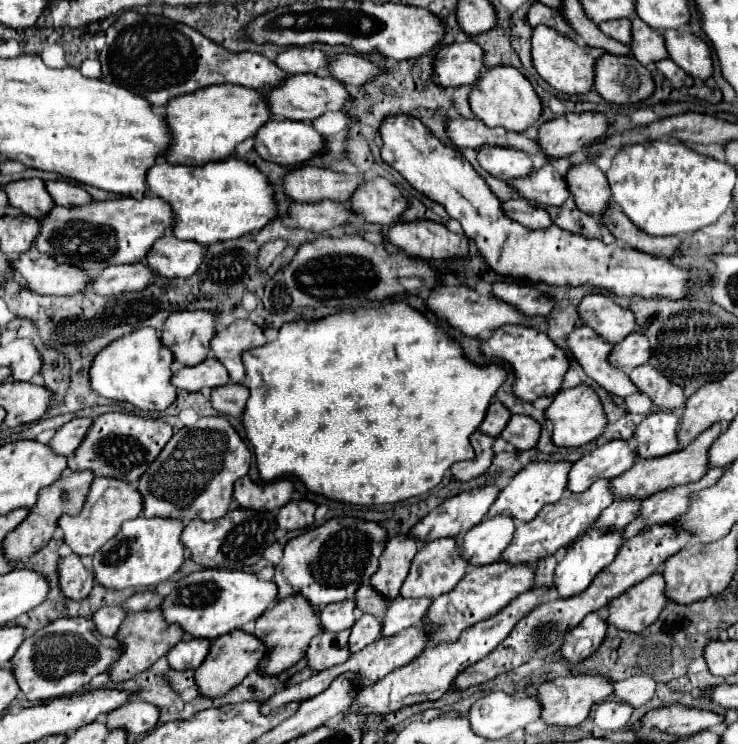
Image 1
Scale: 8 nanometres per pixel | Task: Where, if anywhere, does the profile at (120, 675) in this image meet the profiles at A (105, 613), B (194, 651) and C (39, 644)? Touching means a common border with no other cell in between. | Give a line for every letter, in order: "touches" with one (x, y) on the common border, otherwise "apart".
A: touches (120, 624)
B: touches (175, 645)
C: touches (119, 653)

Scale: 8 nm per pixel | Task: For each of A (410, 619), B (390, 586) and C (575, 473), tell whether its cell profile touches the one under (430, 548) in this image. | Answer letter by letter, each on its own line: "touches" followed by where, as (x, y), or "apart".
A: touches (415, 597)
B: touches (408, 570)
C: apart

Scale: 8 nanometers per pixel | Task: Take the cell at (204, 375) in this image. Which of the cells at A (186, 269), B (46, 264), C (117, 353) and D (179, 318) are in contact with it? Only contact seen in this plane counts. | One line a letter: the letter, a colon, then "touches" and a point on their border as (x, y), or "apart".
A: apart
B: apart
C: touches (172, 382)
D: touches (198, 362)

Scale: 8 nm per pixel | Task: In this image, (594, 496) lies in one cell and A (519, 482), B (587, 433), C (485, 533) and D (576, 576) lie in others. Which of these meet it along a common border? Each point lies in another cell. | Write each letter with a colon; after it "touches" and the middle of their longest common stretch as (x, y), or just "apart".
A: touches (541, 509)
B: apart
C: touches (510, 542)
D: touches (576, 538)

